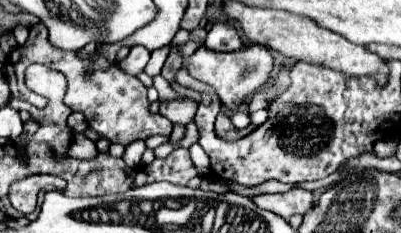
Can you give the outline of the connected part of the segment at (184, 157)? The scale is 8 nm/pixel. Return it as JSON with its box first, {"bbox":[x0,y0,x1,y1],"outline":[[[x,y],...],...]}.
{"bbox":[133,149,203,187],"outline":[[[175,149],[167,159],[155,159],[151,165],[142,165],[134,178],[133,186],[140,187],[155,181],[173,185],[187,185],[189,179],[203,177],[189,157],[189,149]]]}

